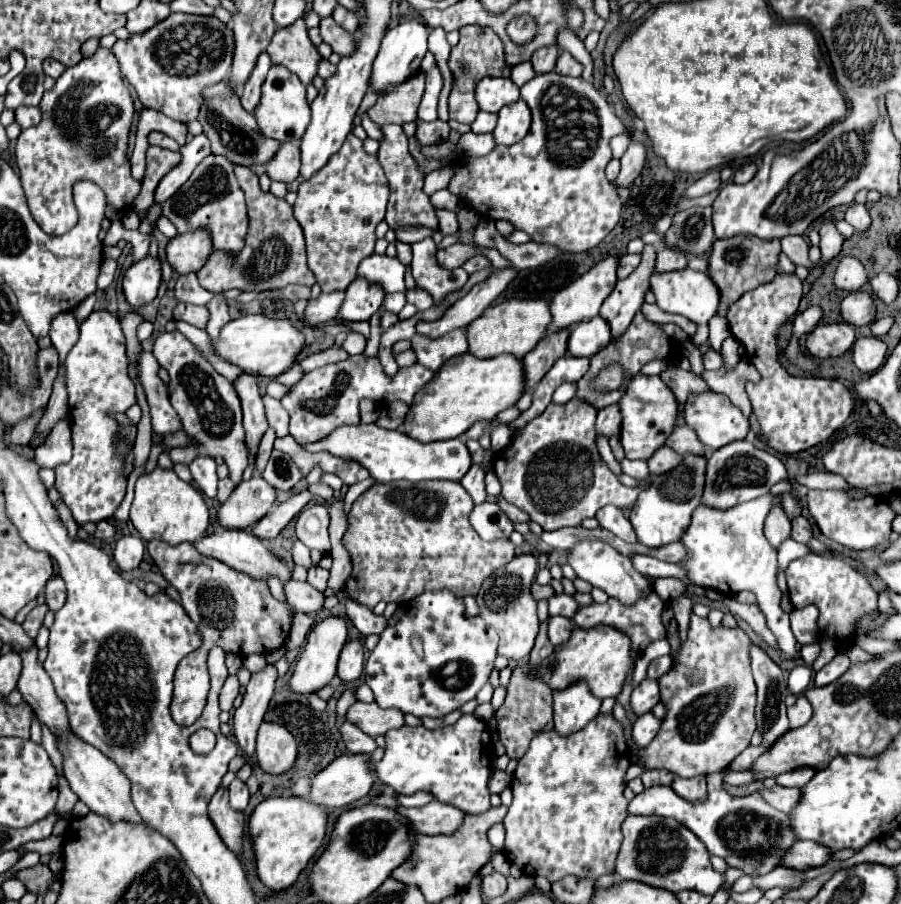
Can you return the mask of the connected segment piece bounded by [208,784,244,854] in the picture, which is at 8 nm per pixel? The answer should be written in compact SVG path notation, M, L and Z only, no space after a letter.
M220 784L216 794L210 800L208 806L210 820L214 822L220 838L232 852L242 850L242 836L244 836L244 814L240 810L230 808L228 804L228 790Z

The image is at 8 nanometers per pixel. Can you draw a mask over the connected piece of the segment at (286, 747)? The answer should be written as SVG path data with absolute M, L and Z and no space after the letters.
M264 722L258 730L256 762L268 774L288 772L298 756L298 744L294 736L280 724Z

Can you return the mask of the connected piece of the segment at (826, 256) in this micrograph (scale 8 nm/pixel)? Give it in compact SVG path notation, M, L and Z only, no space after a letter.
M824 223L820 230L821 241L819 244L821 250L821 259L823 265L828 264L832 258L838 256L844 238L840 236L840 232L836 230L833 223Z

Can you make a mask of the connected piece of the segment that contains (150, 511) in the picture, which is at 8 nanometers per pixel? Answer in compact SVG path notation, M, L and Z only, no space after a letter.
M156 466L152 472L142 474L136 480L136 494L130 510L130 520L144 540L160 538L174 546L180 542L198 540L208 528L210 514L202 494L192 484L180 480L174 470L162 470L160 466Z

